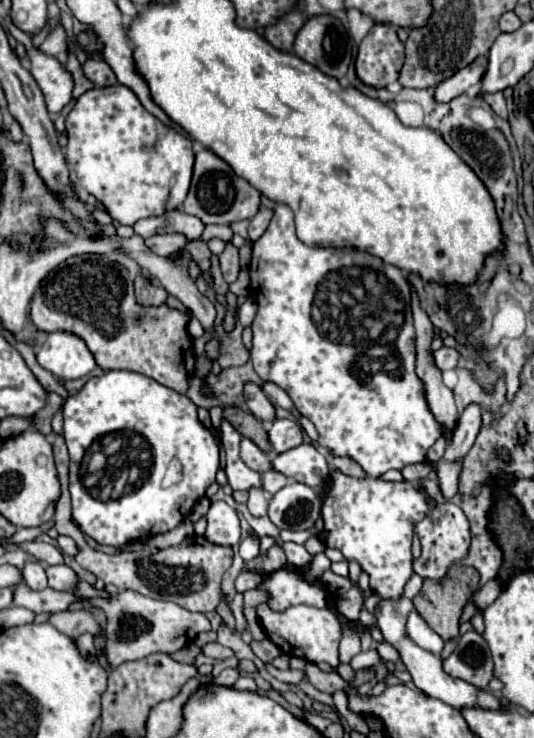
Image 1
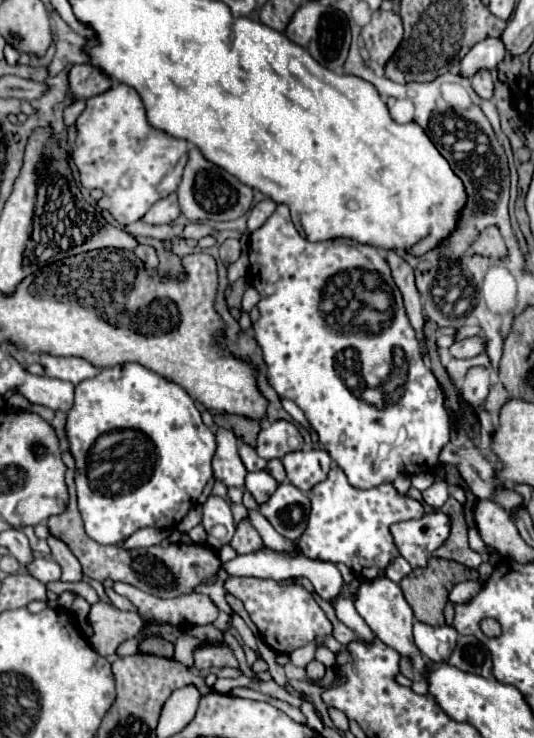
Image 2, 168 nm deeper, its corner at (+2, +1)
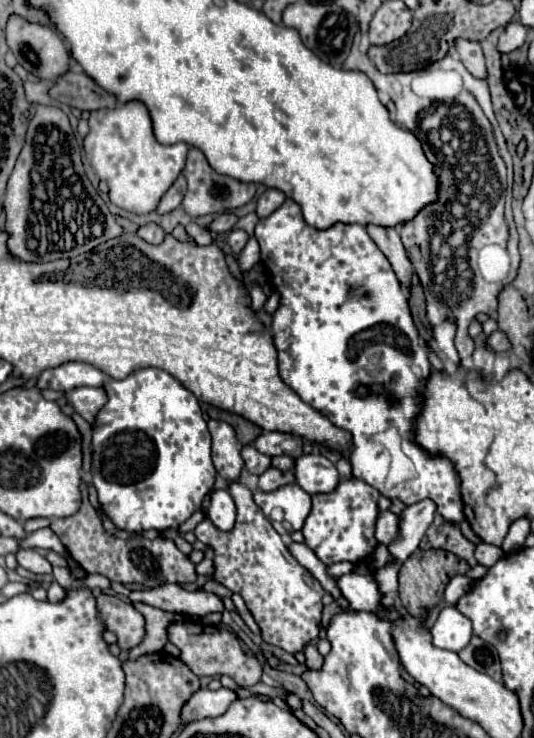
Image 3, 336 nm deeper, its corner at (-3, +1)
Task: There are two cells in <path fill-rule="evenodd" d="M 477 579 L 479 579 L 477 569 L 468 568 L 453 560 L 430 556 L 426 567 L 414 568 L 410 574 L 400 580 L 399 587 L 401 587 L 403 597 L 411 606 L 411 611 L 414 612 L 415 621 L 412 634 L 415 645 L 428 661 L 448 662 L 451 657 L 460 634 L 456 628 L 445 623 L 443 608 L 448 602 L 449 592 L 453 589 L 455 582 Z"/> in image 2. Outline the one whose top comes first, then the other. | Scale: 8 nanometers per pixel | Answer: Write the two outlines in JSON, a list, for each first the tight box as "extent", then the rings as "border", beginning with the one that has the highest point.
[{"extent":[399,556,479,626],"border":[[[430,556],[427,566],[424,568],[414,568],[410,574],[404,576],[399,587],[403,592],[403,597],[407,600],[411,611],[414,612],[416,621],[424,622],[431,626],[444,626],[446,623],[443,617],[443,608],[448,602],[449,592],[458,581],[477,580],[479,574],[477,569],[468,568],[459,562],[453,560],[440,559],[439,557]]]},{"extent":[412,620,460,662],"border":[[[416,620],[412,626],[412,634],[422,655],[433,662],[448,662],[460,638],[457,629],[449,624],[431,626]]]}]

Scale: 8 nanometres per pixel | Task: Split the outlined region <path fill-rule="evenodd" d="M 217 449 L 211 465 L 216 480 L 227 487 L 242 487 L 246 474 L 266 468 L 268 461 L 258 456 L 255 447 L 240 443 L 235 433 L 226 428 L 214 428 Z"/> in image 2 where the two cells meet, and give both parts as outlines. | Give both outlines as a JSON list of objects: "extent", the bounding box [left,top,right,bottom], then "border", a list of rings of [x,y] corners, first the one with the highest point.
[{"extent":[211,428,248,487],"border":[[[214,428],[217,449],[211,465],[216,480],[227,487],[242,487],[248,471],[238,454],[238,439],[235,433],[226,428]]]},{"extent":[238,443,268,473],"border":[[[238,443],[238,454],[248,473],[257,472],[266,468],[268,461],[258,456],[255,447],[248,444]]]}]

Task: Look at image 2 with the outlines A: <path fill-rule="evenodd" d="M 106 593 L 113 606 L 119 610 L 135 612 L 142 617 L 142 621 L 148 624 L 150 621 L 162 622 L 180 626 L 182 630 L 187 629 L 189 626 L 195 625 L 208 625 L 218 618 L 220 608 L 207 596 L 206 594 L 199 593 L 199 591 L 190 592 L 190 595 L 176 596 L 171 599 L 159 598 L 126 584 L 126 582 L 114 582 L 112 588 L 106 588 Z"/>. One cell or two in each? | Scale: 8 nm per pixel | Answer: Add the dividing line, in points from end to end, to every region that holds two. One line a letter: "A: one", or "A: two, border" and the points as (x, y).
A: two, border (112, 586), (118, 593), (124, 595), (138, 612)

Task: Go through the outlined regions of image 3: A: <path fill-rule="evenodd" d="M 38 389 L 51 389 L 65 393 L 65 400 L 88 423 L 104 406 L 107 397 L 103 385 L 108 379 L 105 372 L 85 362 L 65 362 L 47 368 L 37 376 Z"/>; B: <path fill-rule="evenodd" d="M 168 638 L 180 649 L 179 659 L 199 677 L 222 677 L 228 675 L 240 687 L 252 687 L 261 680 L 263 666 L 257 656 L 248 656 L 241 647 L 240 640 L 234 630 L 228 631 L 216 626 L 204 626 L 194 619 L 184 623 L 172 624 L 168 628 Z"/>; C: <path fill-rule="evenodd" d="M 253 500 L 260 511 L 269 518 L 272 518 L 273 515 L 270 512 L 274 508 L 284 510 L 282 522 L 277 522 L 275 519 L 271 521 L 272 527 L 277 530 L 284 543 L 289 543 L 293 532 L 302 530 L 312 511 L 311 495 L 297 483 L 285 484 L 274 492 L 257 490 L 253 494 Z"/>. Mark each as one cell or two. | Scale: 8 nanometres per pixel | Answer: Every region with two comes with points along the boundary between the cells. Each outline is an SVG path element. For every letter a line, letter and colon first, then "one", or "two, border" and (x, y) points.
A: two, border (102, 387), (81, 385), (69, 389), (65, 393)
B: one
C: one

